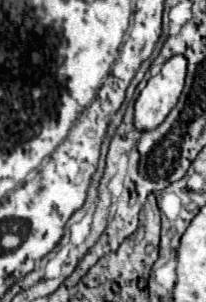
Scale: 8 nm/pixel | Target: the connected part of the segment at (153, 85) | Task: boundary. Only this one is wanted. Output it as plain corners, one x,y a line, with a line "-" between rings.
170,58
162,70
148,80
134,104
134,128
138,132
160,126
176,106
186,78
186,58

